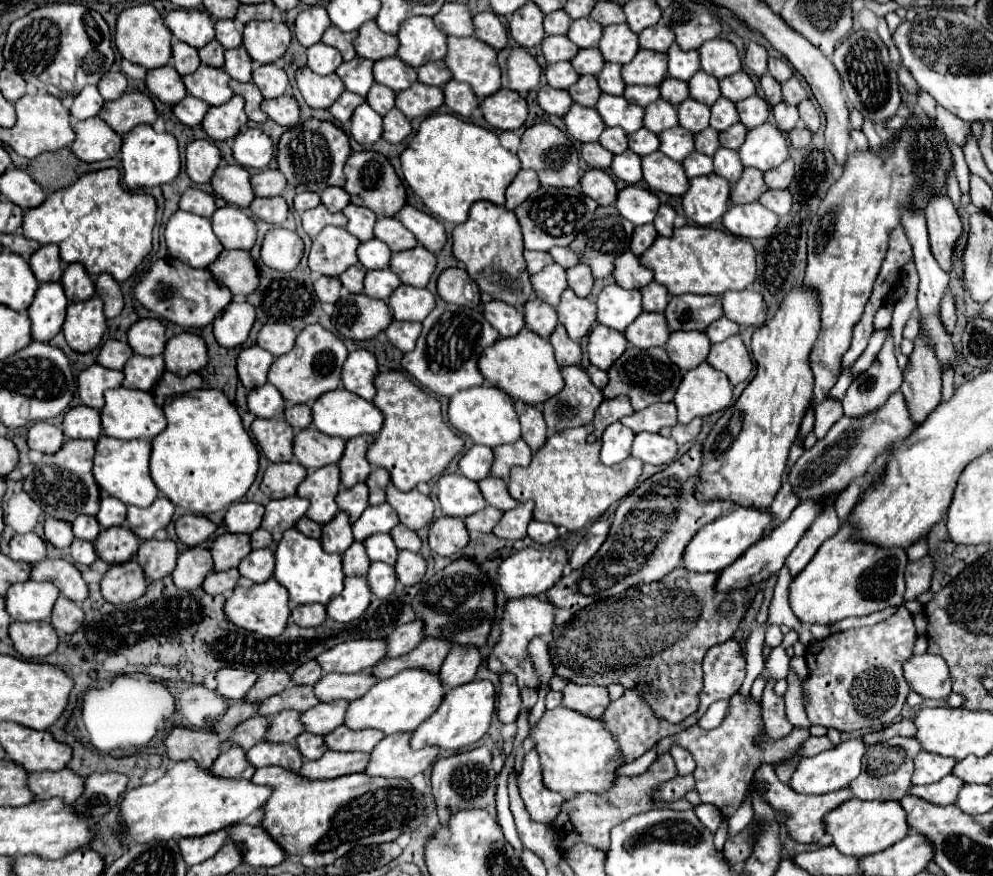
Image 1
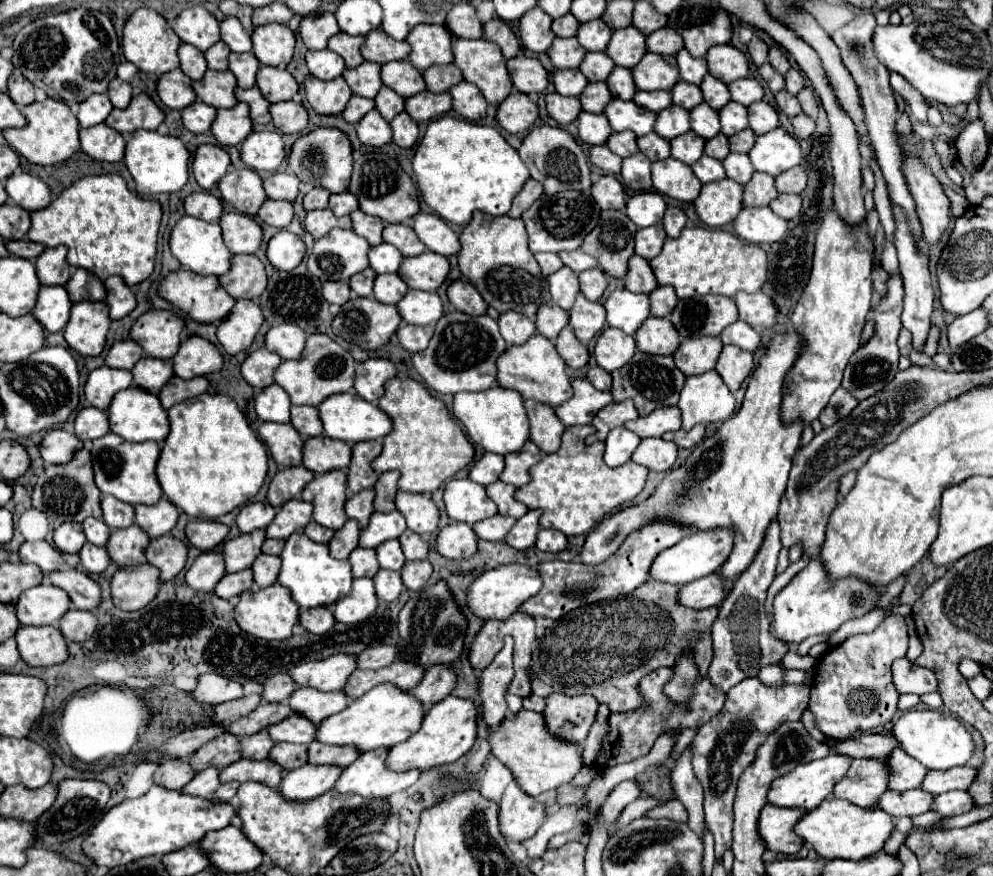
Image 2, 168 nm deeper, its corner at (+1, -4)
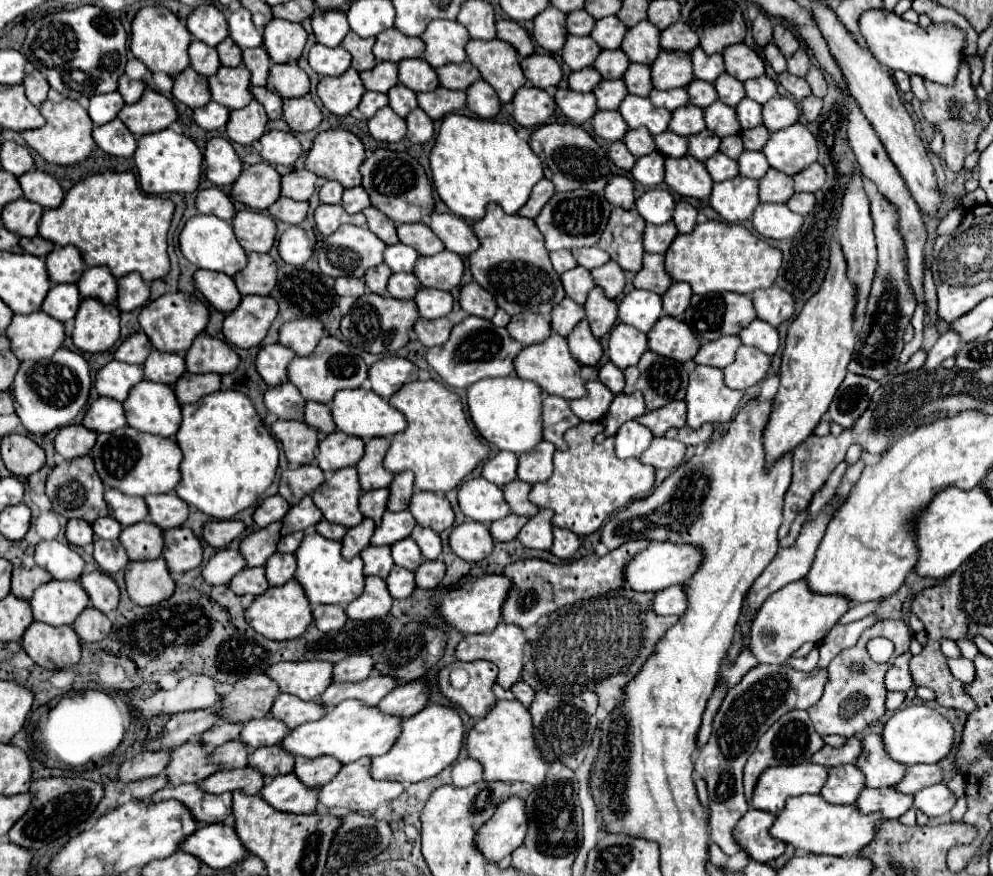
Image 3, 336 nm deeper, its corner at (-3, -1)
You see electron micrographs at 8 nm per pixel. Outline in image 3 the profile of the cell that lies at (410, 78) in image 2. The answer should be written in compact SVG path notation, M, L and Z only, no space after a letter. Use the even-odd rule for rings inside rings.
M422 58L398 62L398 82L414 92L430 92L440 84L436 70Z

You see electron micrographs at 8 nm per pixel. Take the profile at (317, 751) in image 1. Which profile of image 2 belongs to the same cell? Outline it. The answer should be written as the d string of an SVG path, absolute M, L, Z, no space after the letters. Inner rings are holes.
M276 743L276 745L270 749L268 759L276 761L278 765L282 765L284 771L292 771L292 769L302 767L304 763L308 763L308 749L306 749L306 745Z

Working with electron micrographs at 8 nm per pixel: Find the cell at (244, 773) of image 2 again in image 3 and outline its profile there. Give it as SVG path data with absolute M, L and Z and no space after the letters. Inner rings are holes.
M252 766L236 768L236 770L218 770L208 780L200 782L200 786L204 786L204 790L210 794L222 794L234 790L258 794L264 786L264 774L260 770L254 770Z

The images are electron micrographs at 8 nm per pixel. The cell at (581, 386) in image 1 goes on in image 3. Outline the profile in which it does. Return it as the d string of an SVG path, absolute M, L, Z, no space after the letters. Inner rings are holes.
M586 382L588 396L570 402L570 410L584 422L594 422L604 418L614 394L602 382Z

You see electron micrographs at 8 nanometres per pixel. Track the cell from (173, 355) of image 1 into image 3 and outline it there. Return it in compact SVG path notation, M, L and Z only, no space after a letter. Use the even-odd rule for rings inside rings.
M198 334L192 346L184 354L186 370L192 374L216 372L228 374L238 366L238 354L222 340L212 338L208 334Z

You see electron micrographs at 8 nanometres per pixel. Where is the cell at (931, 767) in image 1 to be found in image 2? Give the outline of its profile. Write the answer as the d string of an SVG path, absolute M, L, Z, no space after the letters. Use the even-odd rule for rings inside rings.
M900 747L892 749L892 753L886 759L886 765L890 773L888 789L894 789L894 791L908 791L908 789L920 787L924 775L928 773L924 765L908 757L908 753L904 753Z

